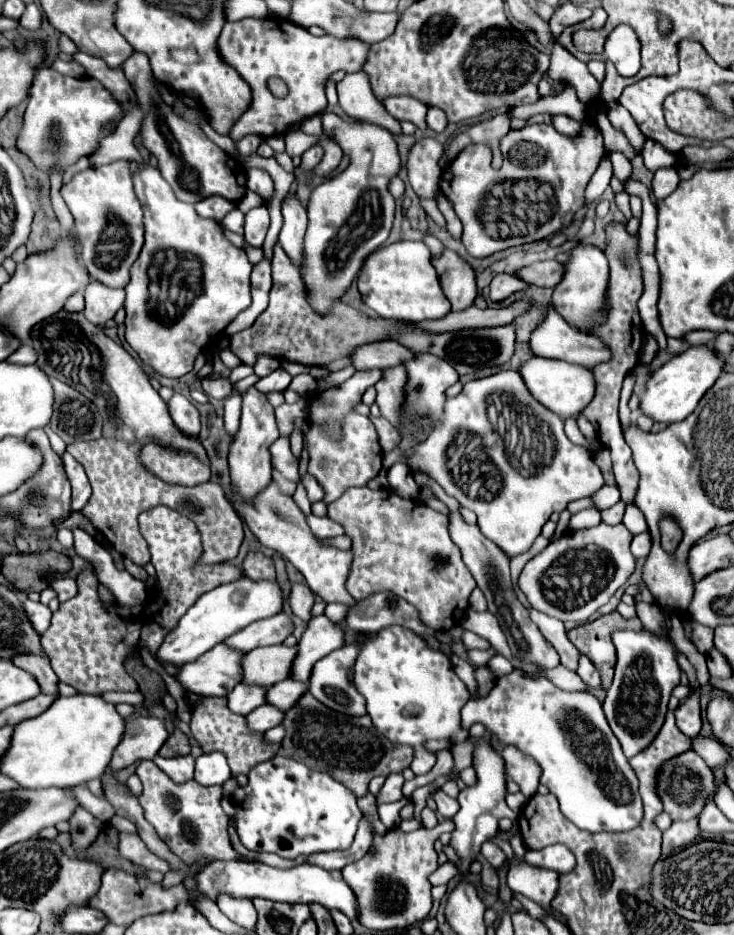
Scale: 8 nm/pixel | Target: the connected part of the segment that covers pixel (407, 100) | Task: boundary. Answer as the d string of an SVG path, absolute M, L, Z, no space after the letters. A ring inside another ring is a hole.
M385 97L381 103L395 119L411 121L417 125L417 129L427 129L427 105L415 101L415 97Z

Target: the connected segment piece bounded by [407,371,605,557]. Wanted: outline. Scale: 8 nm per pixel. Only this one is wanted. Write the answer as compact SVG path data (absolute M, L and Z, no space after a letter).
M501 371L465 383L457 397L447 399L443 417L427 441L407 449L407 463L429 473L461 507L475 511L483 535L509 557L525 553L533 545L551 513L561 513L571 501L591 497L605 485L593 457L567 439L563 419L531 397L517 371Z

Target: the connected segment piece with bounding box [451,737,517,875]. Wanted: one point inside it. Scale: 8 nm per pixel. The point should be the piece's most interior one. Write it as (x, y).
(482, 805)

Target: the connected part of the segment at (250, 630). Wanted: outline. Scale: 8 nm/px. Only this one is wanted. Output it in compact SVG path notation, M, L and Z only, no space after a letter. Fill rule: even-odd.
M279 613L279 615L273 615L269 619L261 619L261 621L247 625L239 633L225 639L225 645L241 649L241 651L247 653L255 647L283 643L285 637L293 633L293 629L295 629L293 621L285 613Z

